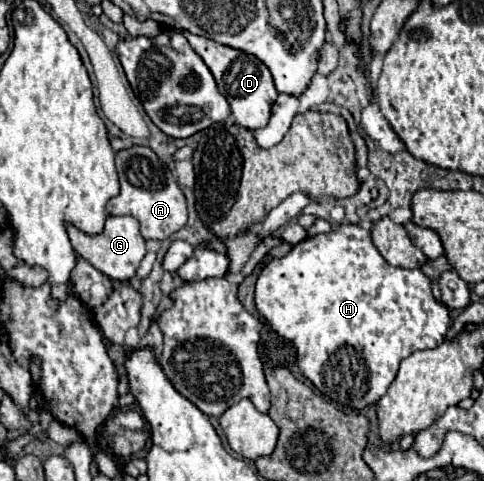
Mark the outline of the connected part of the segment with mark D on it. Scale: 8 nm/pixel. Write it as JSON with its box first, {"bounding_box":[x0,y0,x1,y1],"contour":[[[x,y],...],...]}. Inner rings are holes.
{"bounding_box":[180,31,278,129],"contour":[[[180,31],[180,33],[190,41],[192,49],[202,57],[202,61],[212,71],[220,93],[230,103],[230,109],[232,109],[236,123],[240,127],[246,127],[246,129],[266,127],[266,123],[270,121],[270,107],[272,107],[274,99],[278,97],[278,91],[274,87],[274,81],[272,81],[268,67],[250,53],[238,51],[234,47],[226,47],[222,43],[214,43],[212,39],[206,39],[200,35],[190,35],[190,31]]]}

